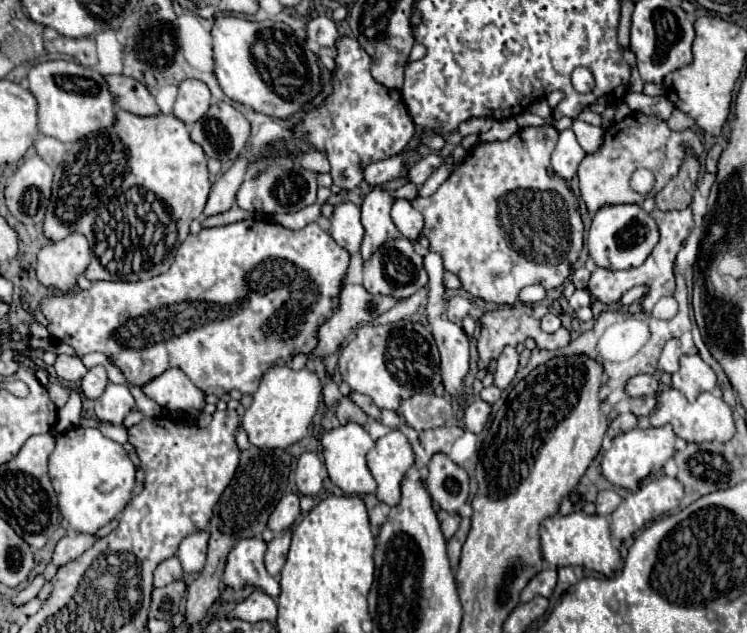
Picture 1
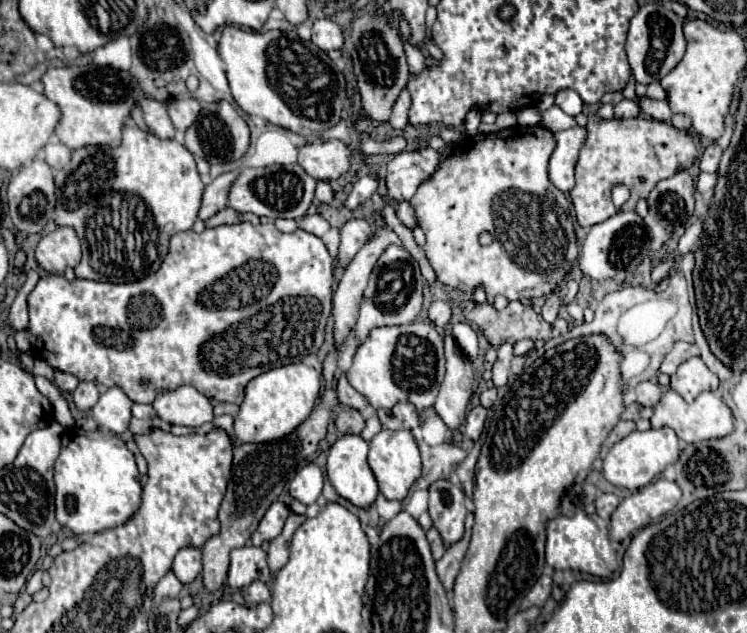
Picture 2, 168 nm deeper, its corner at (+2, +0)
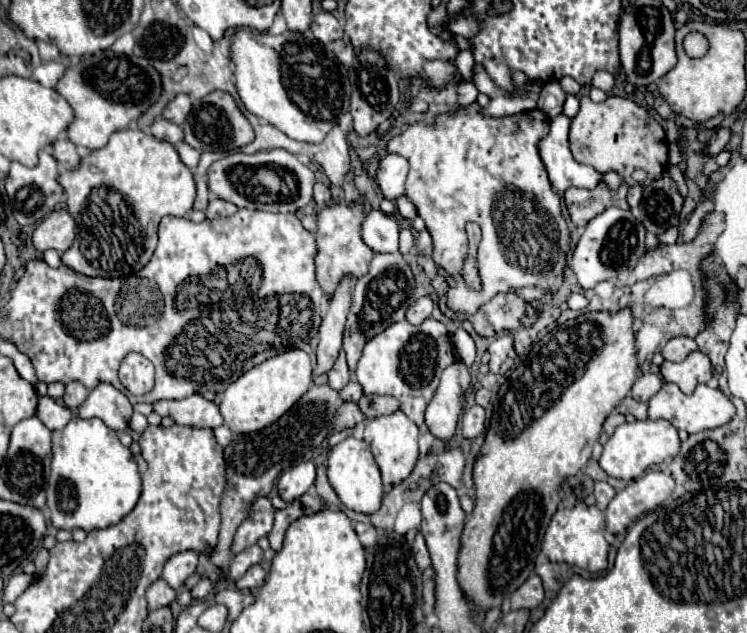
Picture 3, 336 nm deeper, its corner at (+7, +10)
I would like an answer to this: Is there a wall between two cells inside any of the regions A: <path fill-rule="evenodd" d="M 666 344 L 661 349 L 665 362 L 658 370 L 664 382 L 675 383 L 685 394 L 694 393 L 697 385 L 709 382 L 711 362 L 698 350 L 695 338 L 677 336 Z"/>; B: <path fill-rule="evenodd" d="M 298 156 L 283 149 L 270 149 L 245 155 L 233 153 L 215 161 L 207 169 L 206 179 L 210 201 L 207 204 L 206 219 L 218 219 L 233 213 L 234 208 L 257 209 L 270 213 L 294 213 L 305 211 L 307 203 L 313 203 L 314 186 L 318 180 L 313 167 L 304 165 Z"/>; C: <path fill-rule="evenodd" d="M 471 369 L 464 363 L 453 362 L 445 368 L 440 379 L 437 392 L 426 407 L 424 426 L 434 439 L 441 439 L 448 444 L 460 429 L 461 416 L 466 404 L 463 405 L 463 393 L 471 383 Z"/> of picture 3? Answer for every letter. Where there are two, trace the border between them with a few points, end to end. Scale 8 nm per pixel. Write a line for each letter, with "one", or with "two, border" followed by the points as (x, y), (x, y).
A: two, border (697, 350), (693, 350), (680, 361), (665, 360)
B: two, border (211, 195), (226, 200), (233, 208)
C: one

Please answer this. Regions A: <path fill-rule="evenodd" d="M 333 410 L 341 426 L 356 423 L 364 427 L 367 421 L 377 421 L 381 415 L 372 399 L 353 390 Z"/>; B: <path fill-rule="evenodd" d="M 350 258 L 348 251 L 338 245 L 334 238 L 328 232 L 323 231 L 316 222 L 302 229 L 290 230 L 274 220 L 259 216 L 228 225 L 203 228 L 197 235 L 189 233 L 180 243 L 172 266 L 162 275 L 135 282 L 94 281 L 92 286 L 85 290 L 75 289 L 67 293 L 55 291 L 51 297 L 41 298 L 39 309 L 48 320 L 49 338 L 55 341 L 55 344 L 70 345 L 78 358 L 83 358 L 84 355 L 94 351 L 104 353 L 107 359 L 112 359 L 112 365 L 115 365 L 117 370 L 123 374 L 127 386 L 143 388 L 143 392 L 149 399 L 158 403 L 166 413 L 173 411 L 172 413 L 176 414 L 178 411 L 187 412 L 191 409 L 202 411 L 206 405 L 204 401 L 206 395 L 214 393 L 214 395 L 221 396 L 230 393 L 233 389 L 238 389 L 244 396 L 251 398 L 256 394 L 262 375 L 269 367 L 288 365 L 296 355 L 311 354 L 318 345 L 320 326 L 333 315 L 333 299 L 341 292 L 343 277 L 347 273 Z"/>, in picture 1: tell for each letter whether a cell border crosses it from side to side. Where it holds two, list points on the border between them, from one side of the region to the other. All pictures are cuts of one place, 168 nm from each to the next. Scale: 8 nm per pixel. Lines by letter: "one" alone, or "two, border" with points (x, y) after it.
A: two, border (347, 395), (359, 408), (370, 420)
B: two, border (143, 388), (149, 381), (165, 370), (177, 367), (205, 395)

